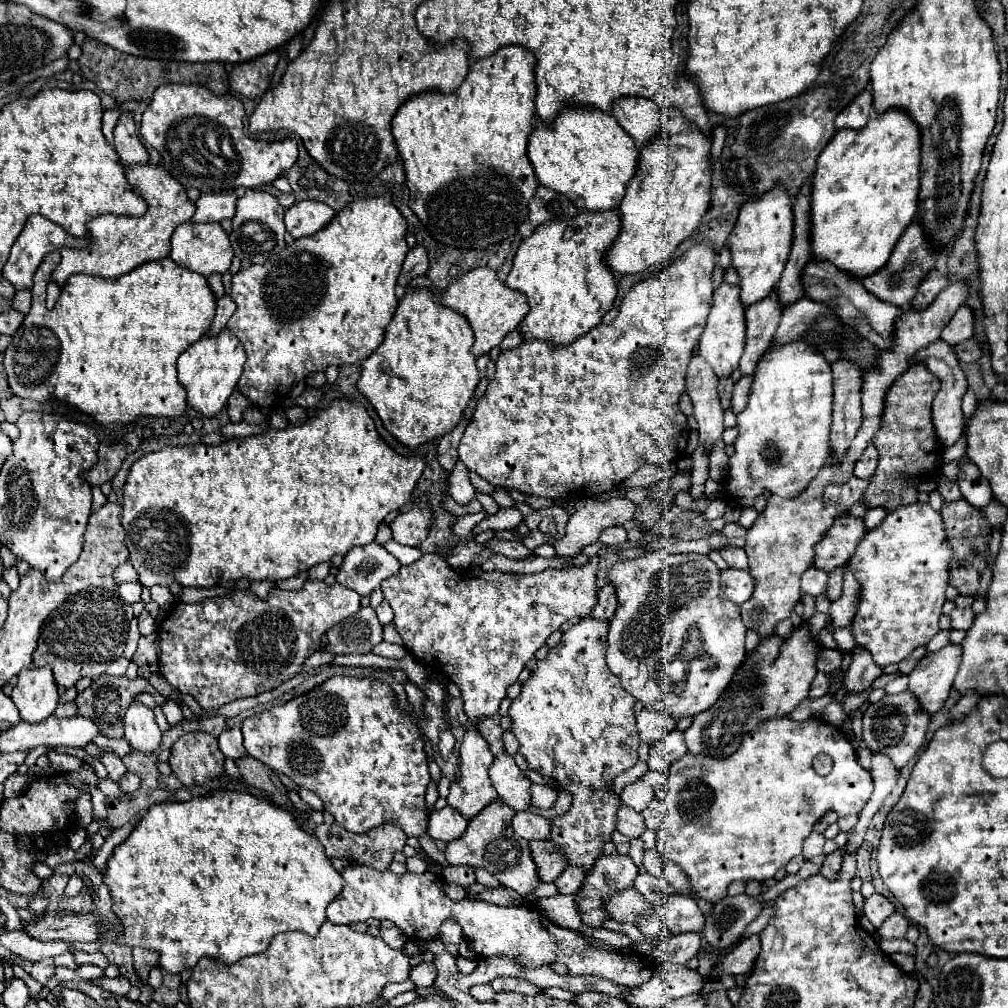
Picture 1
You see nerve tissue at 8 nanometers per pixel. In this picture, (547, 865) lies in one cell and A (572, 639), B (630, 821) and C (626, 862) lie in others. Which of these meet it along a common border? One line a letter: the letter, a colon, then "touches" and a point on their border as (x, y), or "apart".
A: touches (560, 849)
B: apart
C: apart

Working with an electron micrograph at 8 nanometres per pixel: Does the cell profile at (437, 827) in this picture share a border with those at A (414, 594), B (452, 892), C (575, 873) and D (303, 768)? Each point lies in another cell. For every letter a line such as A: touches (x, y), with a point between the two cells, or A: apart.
A: touches (458, 811)
B: apart
C: apart
D: touches (427, 822)

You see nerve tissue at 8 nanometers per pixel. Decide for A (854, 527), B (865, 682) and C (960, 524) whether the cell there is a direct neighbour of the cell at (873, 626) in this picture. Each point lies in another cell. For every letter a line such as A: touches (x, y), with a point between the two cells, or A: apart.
A: touches (856, 546)
B: touches (870, 654)
C: touches (949, 545)

